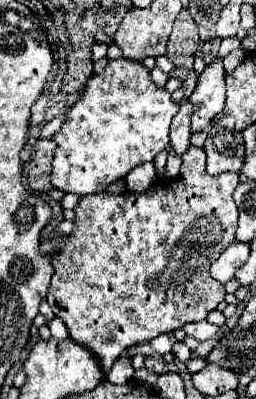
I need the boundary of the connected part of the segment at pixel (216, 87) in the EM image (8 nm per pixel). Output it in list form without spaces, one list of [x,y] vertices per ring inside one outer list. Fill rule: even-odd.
[[[213,60],[205,72],[199,76],[199,82],[189,96],[193,104],[191,114],[191,132],[201,132],[225,106],[225,76],[223,62]]]

